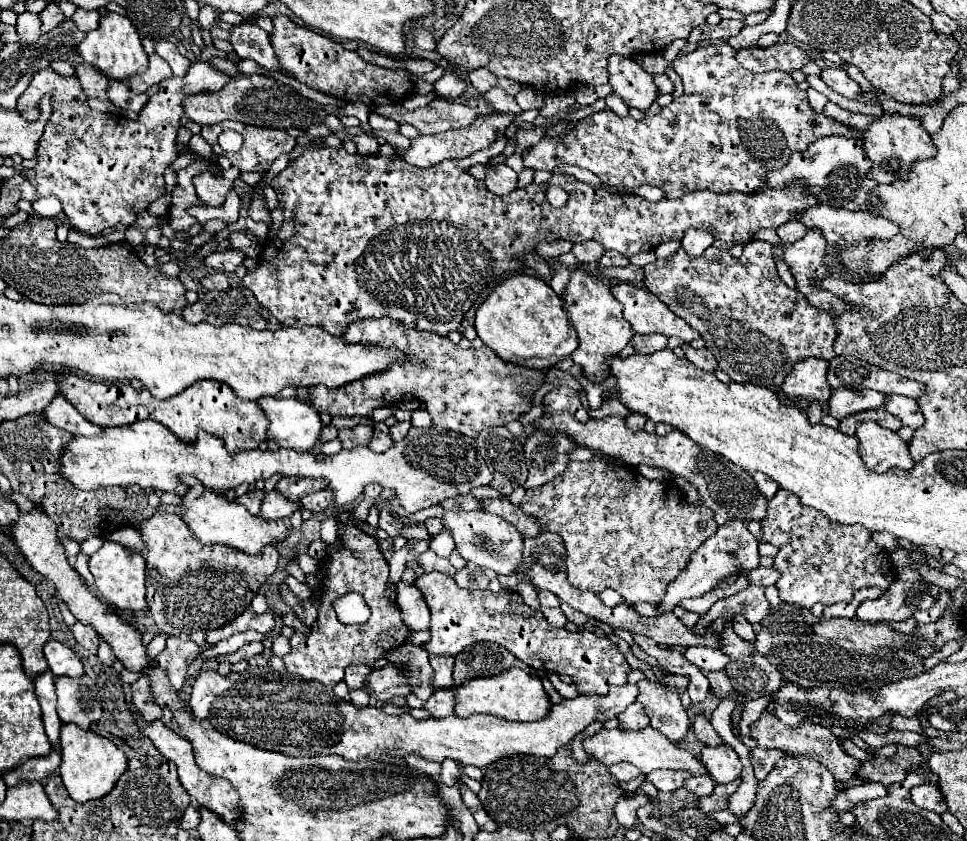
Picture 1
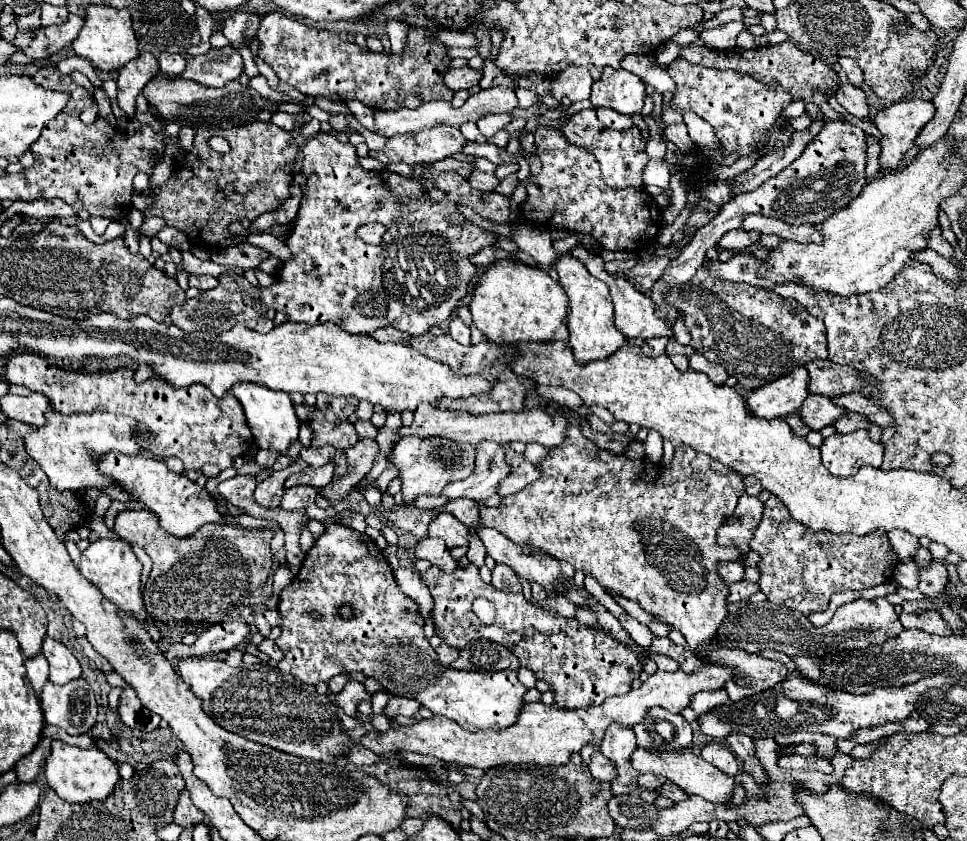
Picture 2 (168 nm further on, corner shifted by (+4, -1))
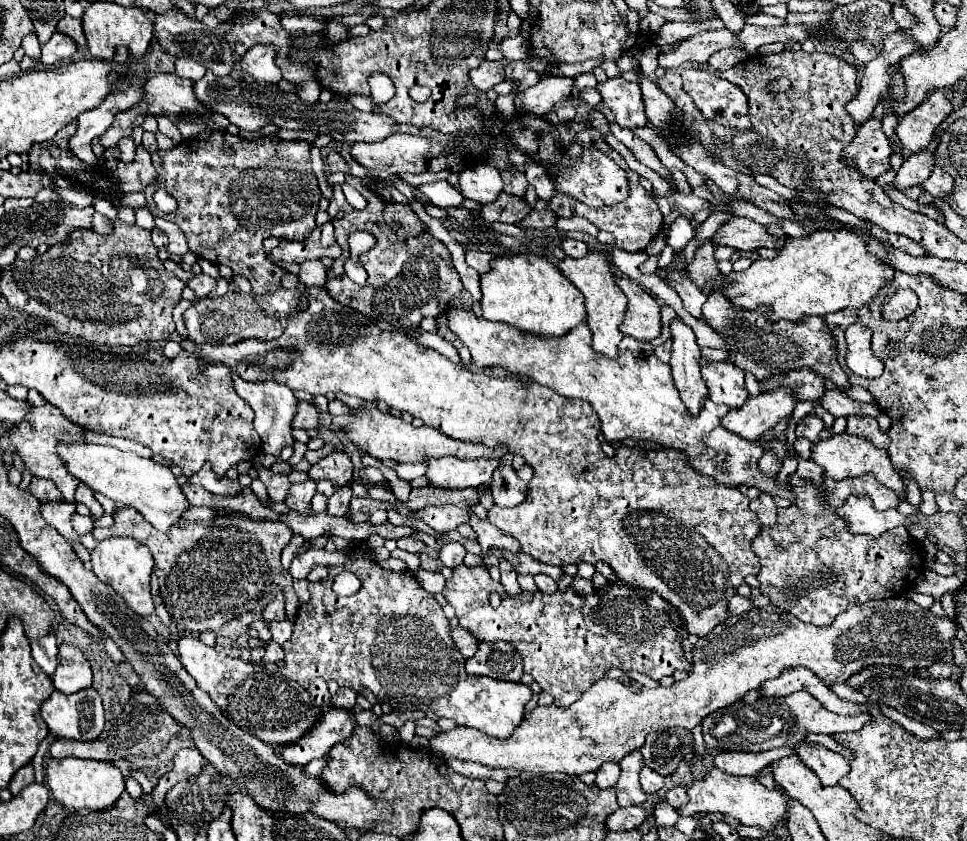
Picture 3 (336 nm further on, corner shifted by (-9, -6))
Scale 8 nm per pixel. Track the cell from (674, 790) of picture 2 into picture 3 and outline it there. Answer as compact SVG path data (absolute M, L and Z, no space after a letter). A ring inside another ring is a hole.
M673 787L673 789L669 789L669 791L665 791L665 795L663 795L663 799L671 805L671 807L675 807L675 809L679 809L679 807L683 807L683 805L687 805L687 791L685 791L685 787Z

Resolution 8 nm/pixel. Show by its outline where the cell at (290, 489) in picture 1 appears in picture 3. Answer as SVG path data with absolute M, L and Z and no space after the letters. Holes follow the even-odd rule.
M331 453L309 469L309 479L327 479L335 487L343 487L353 477L353 463L345 453Z

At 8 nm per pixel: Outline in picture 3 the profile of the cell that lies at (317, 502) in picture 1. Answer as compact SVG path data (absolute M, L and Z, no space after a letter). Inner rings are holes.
M303 481L303 483L295 483L293 491L289 491L289 499L285 499L287 507L297 511L297 513L305 513L307 509L311 509L311 499L317 491L317 483L313 481Z

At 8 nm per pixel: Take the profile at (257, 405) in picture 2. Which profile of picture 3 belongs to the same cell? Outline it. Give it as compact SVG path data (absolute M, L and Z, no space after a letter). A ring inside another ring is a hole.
M233 373L233 385L235 385L237 395L241 399L245 399L251 405L251 409L255 411L253 429L261 437L261 449L265 453L271 453L271 455L279 457L285 447L293 447L293 443L295 443L293 419L297 415L297 403L299 403L295 393L283 383L277 383L277 381L255 381L253 383L253 381L241 379L235 373Z

